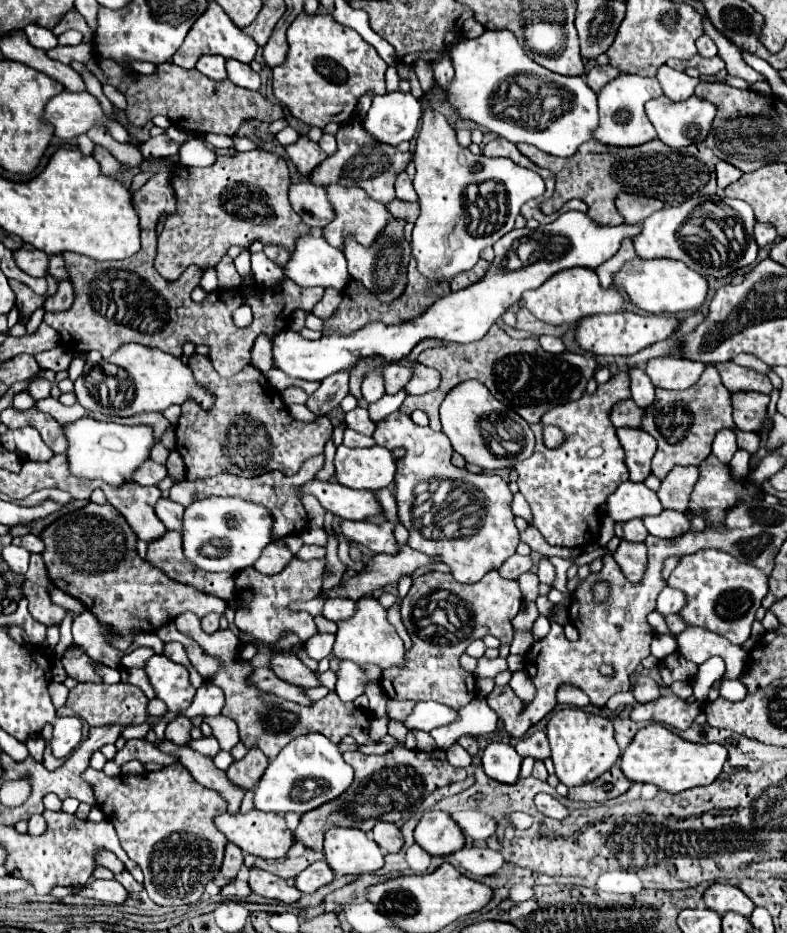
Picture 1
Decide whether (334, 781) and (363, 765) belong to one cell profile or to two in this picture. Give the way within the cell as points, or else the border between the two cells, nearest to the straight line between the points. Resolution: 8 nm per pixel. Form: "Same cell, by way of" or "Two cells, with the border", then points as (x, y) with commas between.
Two cells, with the border (301, 815), (330, 800), (335, 800), (351, 786), (354, 771), (352, 766), (344, 760), (343, 754)

